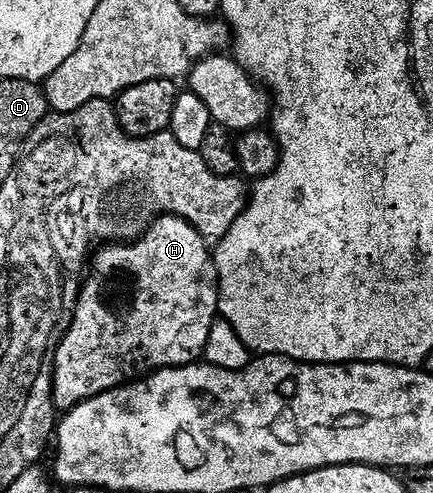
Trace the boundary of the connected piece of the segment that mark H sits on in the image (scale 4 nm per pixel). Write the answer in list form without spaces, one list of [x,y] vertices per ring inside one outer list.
[[[159,215],[150,228],[145,231],[142,238],[133,240],[121,245],[106,245],[101,248],[102,252],[98,256],[93,256],[89,264],[90,276],[86,279],[86,284],[82,287],[82,292],[77,292],[74,304],[74,320],[70,323],[68,333],[62,339],[62,344],[58,346],[58,351],[54,355],[54,406],[59,412],[71,411],[76,405],[88,401],[105,391],[111,391],[122,386],[127,380],[133,381],[156,371],[163,371],[165,367],[186,367],[189,363],[197,363],[205,356],[208,337],[212,325],[219,318],[218,310],[218,273],[214,264],[214,256],[206,239],[196,233],[196,229],[187,221],[175,215]]]

